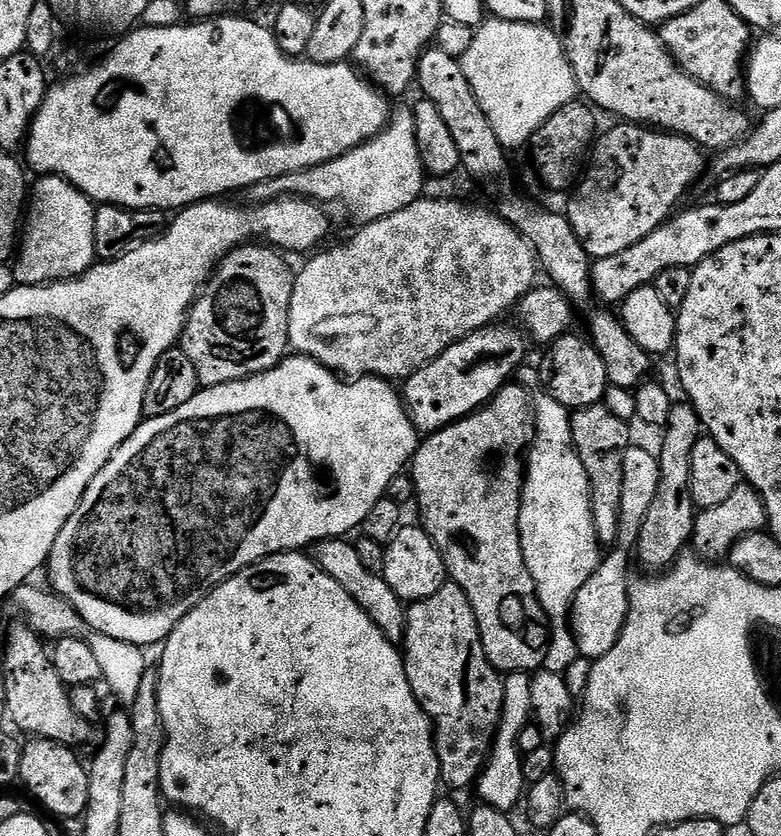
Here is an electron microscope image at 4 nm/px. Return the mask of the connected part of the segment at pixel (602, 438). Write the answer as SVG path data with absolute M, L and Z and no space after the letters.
M601 402L594 406L575 409L571 418L572 441L586 470L586 478L590 482L596 537L601 545L612 546L619 530L623 454L630 445L630 439L627 422L618 413L611 412L606 405L607 403Z

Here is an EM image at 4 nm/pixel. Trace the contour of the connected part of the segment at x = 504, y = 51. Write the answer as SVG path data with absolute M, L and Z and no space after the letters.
M485 19L475 29L476 37L469 42L464 56L459 57L462 74L466 76L466 82L470 84L470 90L482 114L486 116L486 122L490 122L490 130L494 130L498 142L508 150L518 147L519 144L527 145L535 132L560 107L571 104L578 96L576 79L568 59L564 56L561 37L544 27L543 23L519 24L509 20Z

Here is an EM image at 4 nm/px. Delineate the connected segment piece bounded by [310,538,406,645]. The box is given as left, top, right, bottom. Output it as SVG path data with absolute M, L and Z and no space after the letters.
M351 539L317 540L311 545L310 555L323 572L330 574L330 578L334 578L334 582L338 582L338 586L342 586L342 590L346 590L346 594L350 594L350 598L354 598L354 602L358 602L362 610L366 610L370 622L374 622L374 626L382 630L382 634L391 644L399 645L403 641L405 601L400 600L398 594L394 594L394 590L390 590L381 573L366 570Z

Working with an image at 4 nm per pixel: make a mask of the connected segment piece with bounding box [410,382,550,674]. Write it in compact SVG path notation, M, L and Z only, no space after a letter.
M509 382L478 411L471 412L469 416L455 420L452 424L447 424L446 427L431 433L417 448L415 456L410 461L410 475L416 487L414 504L415 507L420 507L419 523L428 531L430 538L438 546L438 550L442 554L445 573L450 577L451 583L461 588L466 594L466 598L470 598L470 606L474 606L474 614L478 618L478 630L482 638L482 646L486 650L486 658L495 666L496 671L501 674L509 672L527 672L532 674L535 673L535 668L537 670L543 669L546 650L548 649L548 637L550 635L548 618L542 610L540 599L536 596L534 578L530 578L530 570L526 570L526 558L522 558L522 542L520 541L520 527L518 526L520 499L524 493L526 453L534 437L536 437L536 413L529 389L519 388L516 382Z

